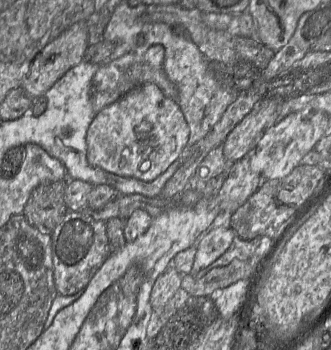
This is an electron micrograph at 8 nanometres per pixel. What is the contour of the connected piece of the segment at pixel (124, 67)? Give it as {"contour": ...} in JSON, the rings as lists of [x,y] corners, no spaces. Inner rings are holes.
{"contour":[[[153,45],[144,53],[130,52],[122,57],[101,64],[91,83],[91,103],[95,114],[119,100],[132,89],[144,84],[157,85],[170,99],[177,100],[178,89],[164,71],[165,49],[162,45]]]}

